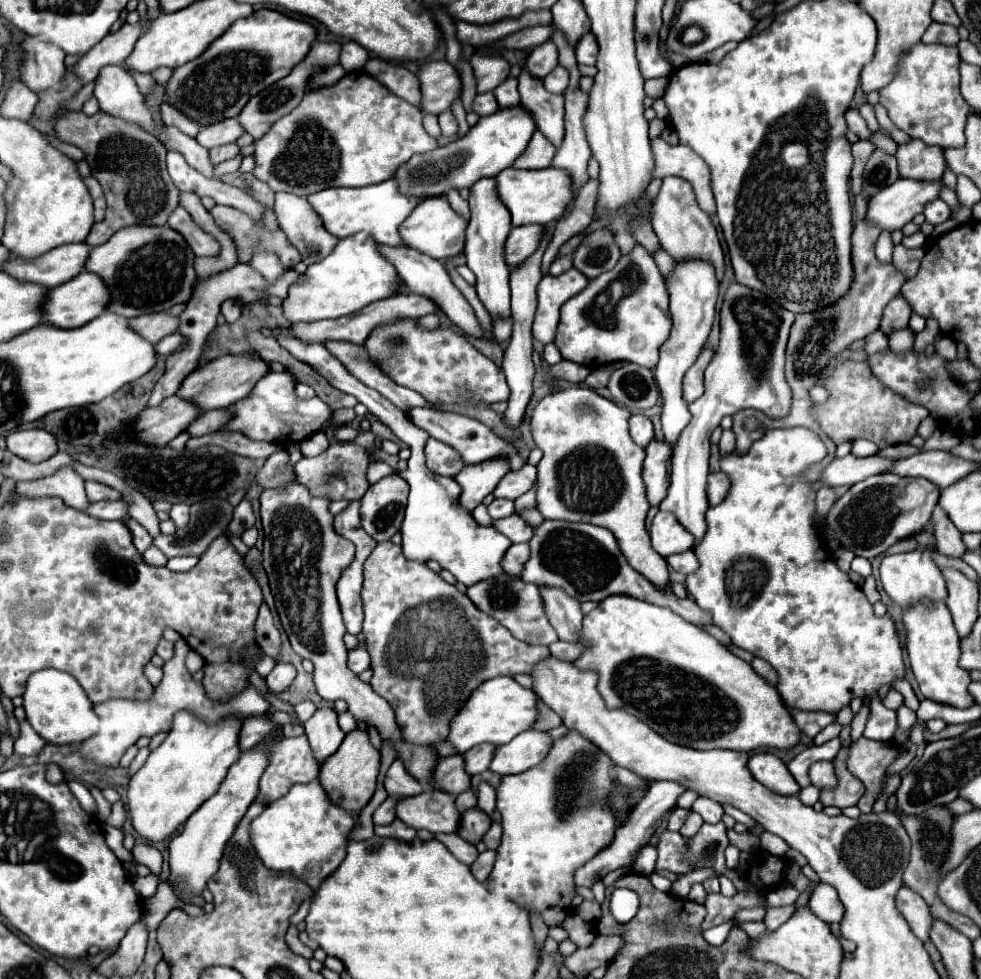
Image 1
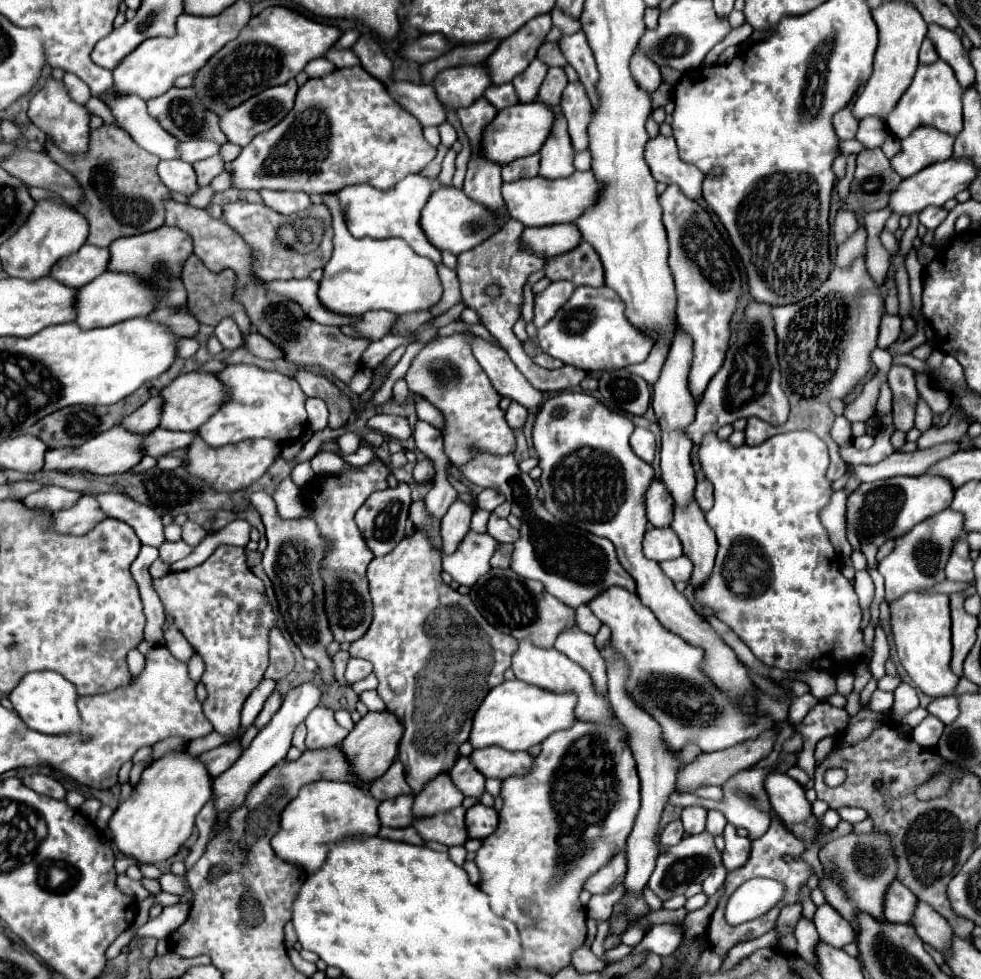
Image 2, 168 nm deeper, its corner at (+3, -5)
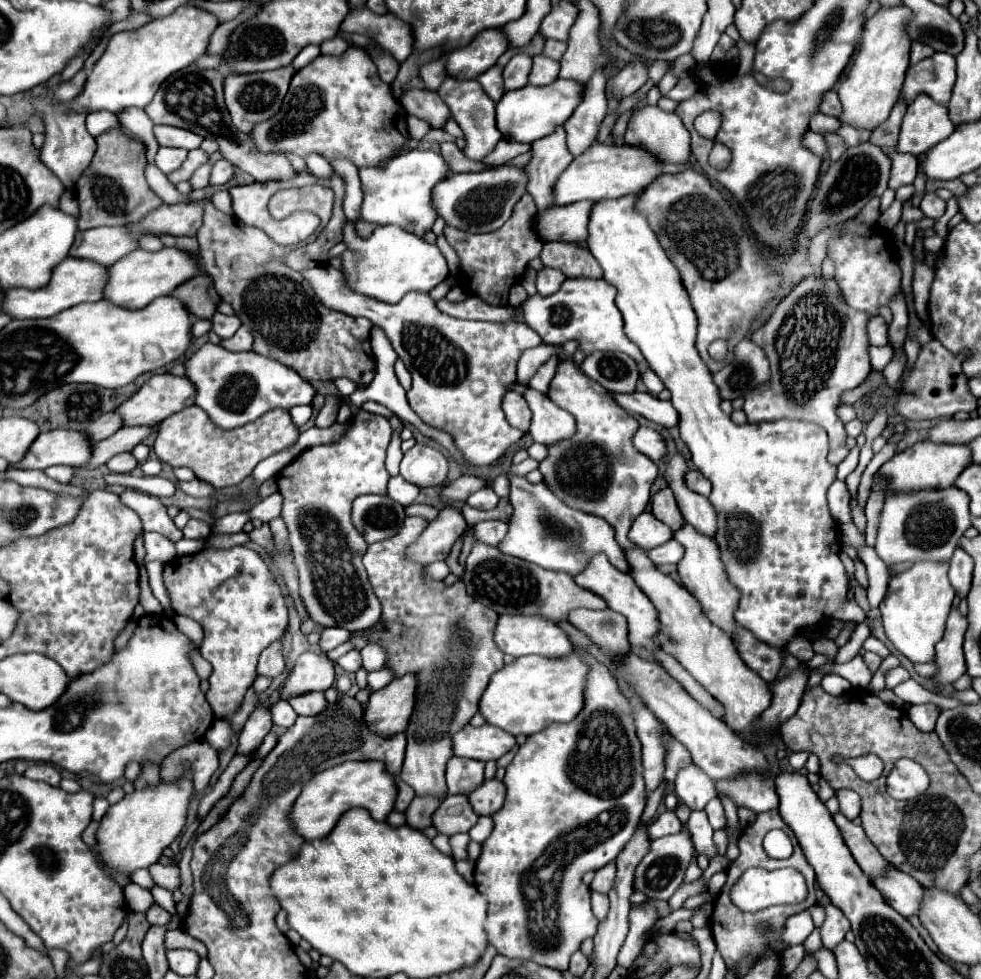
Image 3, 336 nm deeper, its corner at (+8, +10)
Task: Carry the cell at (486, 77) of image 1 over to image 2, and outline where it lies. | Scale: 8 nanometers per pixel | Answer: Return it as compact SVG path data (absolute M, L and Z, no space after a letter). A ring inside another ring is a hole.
M540 14L532 18L522 30L502 40L496 52L492 52L492 56L486 60L492 84L512 82L514 76L524 72L528 64L536 58L536 52L544 42L546 34L550 32L550 28L552 28L550 14Z

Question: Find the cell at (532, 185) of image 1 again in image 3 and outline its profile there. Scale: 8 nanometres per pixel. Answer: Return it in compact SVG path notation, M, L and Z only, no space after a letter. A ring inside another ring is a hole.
M593 145L587 153L581 153L571 161L553 189L553 205L569 205L575 201L599 201L617 199L629 193L643 191L657 175L661 175L661 163L639 147L631 145Z

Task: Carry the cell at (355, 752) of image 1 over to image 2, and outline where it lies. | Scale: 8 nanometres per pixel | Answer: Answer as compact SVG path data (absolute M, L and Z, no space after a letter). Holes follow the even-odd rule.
M368 712L356 726L354 730L346 736L342 748L344 754L348 756L348 760L354 766L354 772L358 778L362 778L364 782L376 780L380 778L396 760L398 756L398 744L402 740L404 734L404 724L392 714L392 712Z

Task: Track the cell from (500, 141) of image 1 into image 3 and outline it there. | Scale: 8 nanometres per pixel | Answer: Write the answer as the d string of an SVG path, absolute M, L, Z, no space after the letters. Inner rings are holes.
M557 79L547 87L525 85L517 91L507 91L497 101L497 129L509 141L533 143L553 133L557 125L563 125L571 117L571 113L581 101L581 93L583 93L583 85L577 85L575 81L563 81L563 79Z

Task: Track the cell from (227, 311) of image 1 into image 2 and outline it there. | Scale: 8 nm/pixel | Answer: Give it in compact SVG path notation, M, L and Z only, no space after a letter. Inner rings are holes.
M224 318L218 326L216 326L216 332L214 336L220 340L220 344L224 346L224 350L236 350L242 346L242 334L236 326L236 322L232 318Z

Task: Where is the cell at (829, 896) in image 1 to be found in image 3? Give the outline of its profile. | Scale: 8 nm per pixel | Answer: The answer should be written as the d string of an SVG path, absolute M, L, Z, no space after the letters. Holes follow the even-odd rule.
M833 903L825 905L825 921L821 925L821 941L827 949L835 949L837 943L845 939L845 933L849 931L849 921L843 915L841 909L837 909Z

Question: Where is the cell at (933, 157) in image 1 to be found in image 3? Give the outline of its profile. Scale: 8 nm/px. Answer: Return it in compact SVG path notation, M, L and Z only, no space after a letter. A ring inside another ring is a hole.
M919 95L909 107L901 123L897 139L899 153L921 155L955 131L947 117L947 107L937 105L931 97Z

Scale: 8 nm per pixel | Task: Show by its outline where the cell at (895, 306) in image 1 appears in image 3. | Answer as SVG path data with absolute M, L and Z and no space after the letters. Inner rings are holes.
M881 315L871 317L869 325L867 325L869 343L871 345L887 345L887 329L889 329L889 325L885 323L885 319Z

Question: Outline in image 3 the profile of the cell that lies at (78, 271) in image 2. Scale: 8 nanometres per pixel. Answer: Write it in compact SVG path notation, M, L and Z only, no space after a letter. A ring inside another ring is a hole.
M95 227L95 229L89 229L89 231L79 231L77 233L75 243L73 243L71 251L69 251L69 257L97 261L99 265L109 267L115 261L119 261L123 255L131 253L133 249L137 249L137 241L125 227Z

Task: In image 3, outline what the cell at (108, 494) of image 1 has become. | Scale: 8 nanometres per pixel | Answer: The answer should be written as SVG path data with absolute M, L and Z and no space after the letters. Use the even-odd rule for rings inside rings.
M127 489L119 495L119 499L141 517L143 531L157 531L171 541L179 541L183 537L181 531L173 525L173 519L167 515L167 507L159 501L159 497Z

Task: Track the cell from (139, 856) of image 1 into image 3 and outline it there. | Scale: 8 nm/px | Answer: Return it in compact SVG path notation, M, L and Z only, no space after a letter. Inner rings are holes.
M153 903L145 915L147 915L147 921L149 921L151 925L155 925L155 923L157 923L157 925L165 925L165 923L169 923L169 919L171 919L171 915L169 915L163 907L159 907L157 903Z

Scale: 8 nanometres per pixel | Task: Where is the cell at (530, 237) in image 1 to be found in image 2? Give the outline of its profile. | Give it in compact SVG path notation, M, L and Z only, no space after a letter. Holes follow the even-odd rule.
M554 224L540 228L526 228L522 242L540 258L560 256L574 250L580 244L580 230L576 224Z

